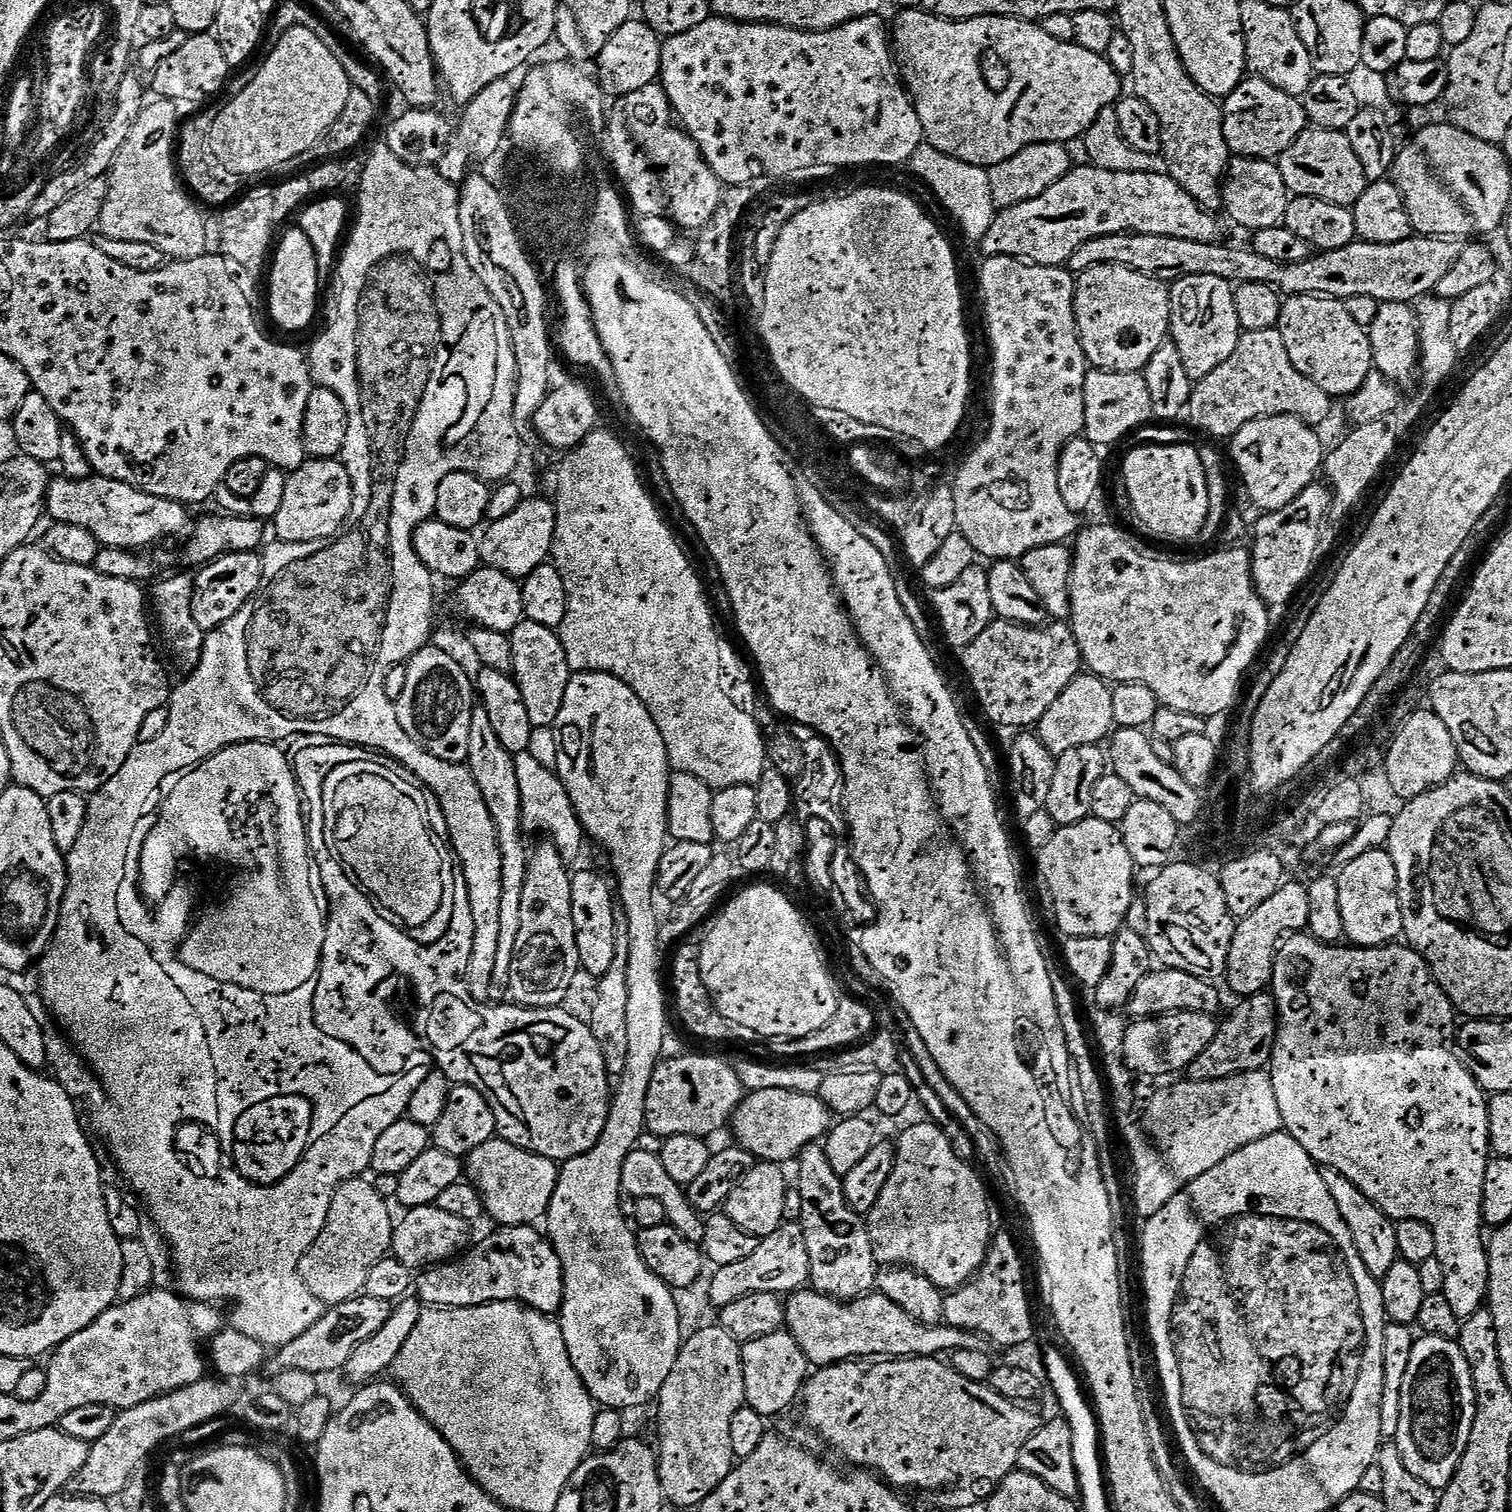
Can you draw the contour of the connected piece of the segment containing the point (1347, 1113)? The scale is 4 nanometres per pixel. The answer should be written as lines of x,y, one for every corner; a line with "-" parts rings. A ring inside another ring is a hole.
1286,938
1281,940
1278,946
1279,947
1276,949
1276,956
1272,959
1272,985
1270,988
1272,996
1275,997
1276,1010
1278,1013
1278,1027
1276,1030
1276,1040
1273,1042
1270,1075
1272,1078
1272,1085
1274,1086
1274,1098
1278,1098
1278,1110
1282,1114
1284,1128
1288,1135
1293,1136
1295,1140
1300,1143
1302,1150
1306,1150
1306,1154
1310,1154
1310,1158
1315,1160
1317,1165
1338,1170
1338,1174
1346,1174
1346,1178
1350,1178
1350,1182
1354,1182
1354,1186
1358,1186
1358,1190
1362,1190
1362,1194
1366,1194
1366,1198
1370,1198
1374,1201
1387,1216
1392,1217
1393,1221
1417,1220
1426,1226
1430,1226
1430,1230
1434,1234
1434,1242
1436,1243
1436,1257
1438,1258
1438,1262
1442,1262
1442,1270
1446,1273
1446,1286
1444,1287
1442,1294
1448,1299
1450,1306
1454,1306
1454,1314
1458,1314
1458,1318
1462,1322
1467,1321
1468,1317
1472,1316
1481,1308
1488,1295
1488,1249
1486,1247
1485,1237
1480,1237
1480,1228
1483,1229
1485,1227
1484,1215
1482,1214
1482,1182
1486,1182
1486,1166
1490,1159
1490,1145
1488,1143
1489,1097
1486,1095
1484,1089
1480,1087
1480,1083
1478,1083
1475,1076
1473,1076
1471,1067
1461,1059
1457,1049
1454,1047
1454,1024
1452,1028
1454,1009
1452,1003
1448,1001
1448,996
1438,986
1438,982
1434,977
1432,977
1432,971
1428,969
1428,964
1424,961
1424,957
1419,956
1411,946
1404,942
1383,944
1377,948
1348,946
1348,974
1324,974
1324,972
1312,974
1312,972
1315,972
1314,966
1310,966
1307,962
1300,962
1300,964
1287,963
1295,960
1296,954
1290,950
1286,950

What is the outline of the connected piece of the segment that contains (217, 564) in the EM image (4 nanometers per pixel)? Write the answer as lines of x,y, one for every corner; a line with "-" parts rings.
225,552
212,563
203,565
199,569
200,573
195,573
194,594
192,595
192,610
194,622
205,634
220,628
242,606
250,603
252,596
260,588
260,579
264,569
261,557
256,552

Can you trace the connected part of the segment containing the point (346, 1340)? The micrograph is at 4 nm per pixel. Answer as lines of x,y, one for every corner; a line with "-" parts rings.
363,1294
354,1300
331,1305
324,1316
306,1330
306,1334
298,1334
294,1342
279,1345
275,1349
276,1356
269,1355
265,1359
262,1376
270,1382
282,1370
306,1370
306,1374
314,1374
318,1378
323,1377
323,1372
339,1373
350,1354
354,1354
356,1347
381,1329
392,1310
393,1305
389,1301

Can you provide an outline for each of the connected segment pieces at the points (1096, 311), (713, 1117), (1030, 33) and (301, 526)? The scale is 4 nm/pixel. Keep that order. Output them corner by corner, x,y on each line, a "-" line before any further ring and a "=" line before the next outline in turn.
1103,264
1079,273
1076,282
1076,330
1091,367
1106,372
1138,372
1154,358
1154,350
1169,339
1172,326
1172,293
1163,279
1135,272
1121,264
=
670,1056
661,1059
654,1070
654,1078
650,1078
650,1090
646,1094
647,1131
663,1138
708,1138
711,1132
731,1121
733,1112
746,1095
744,1083
731,1063
716,1056
=
904,8
896,16
896,25
891,25
890,40
894,45
895,63
902,69
903,83
912,97
912,105
922,122
925,141
942,150
947,156
953,156
962,162
970,162
979,168
993,168
998,162
1006,162
1006,158
1014,158
1014,154
1035,144
1067,145
1068,140
1079,141
1094,122
1094,118
1098,118
1102,110
1113,107
1122,96
1122,91
1120,92
1122,78
1116,73
1114,66
1110,66
1107,55
1091,52
1074,42
1050,38
1050,34
1046,34
1046,30
1042,30
1039,23
1018,16
989,14
975,16
969,20
951,21
919,8
=
305,459
301,468
295,469
288,476
286,494
282,497
282,510
278,510
274,527
281,541
289,544
306,544
309,542
328,542
343,529
346,518
352,512
352,483
350,474
344,469
339,459
313,460

